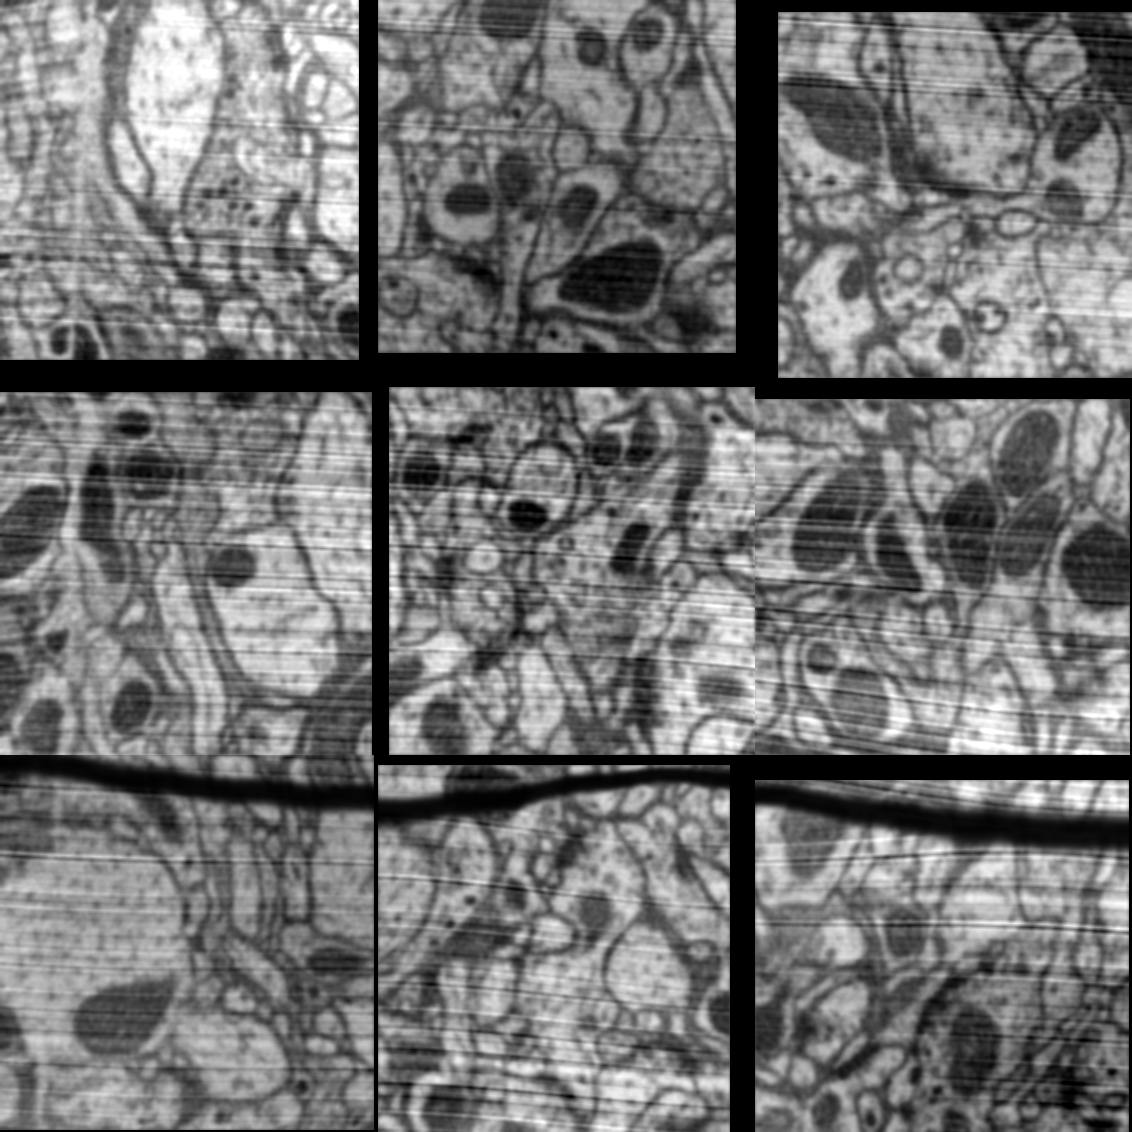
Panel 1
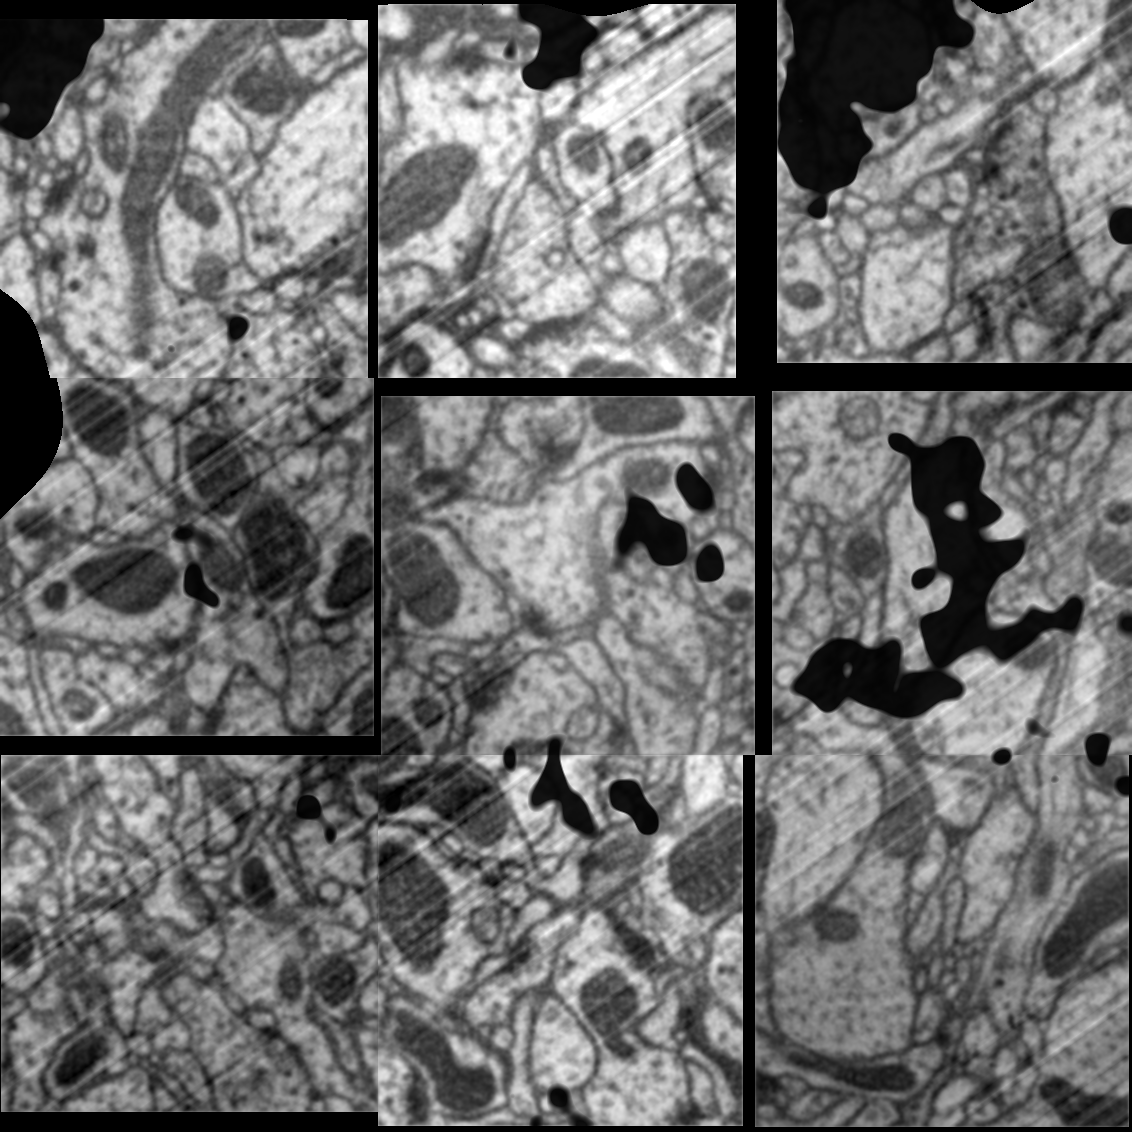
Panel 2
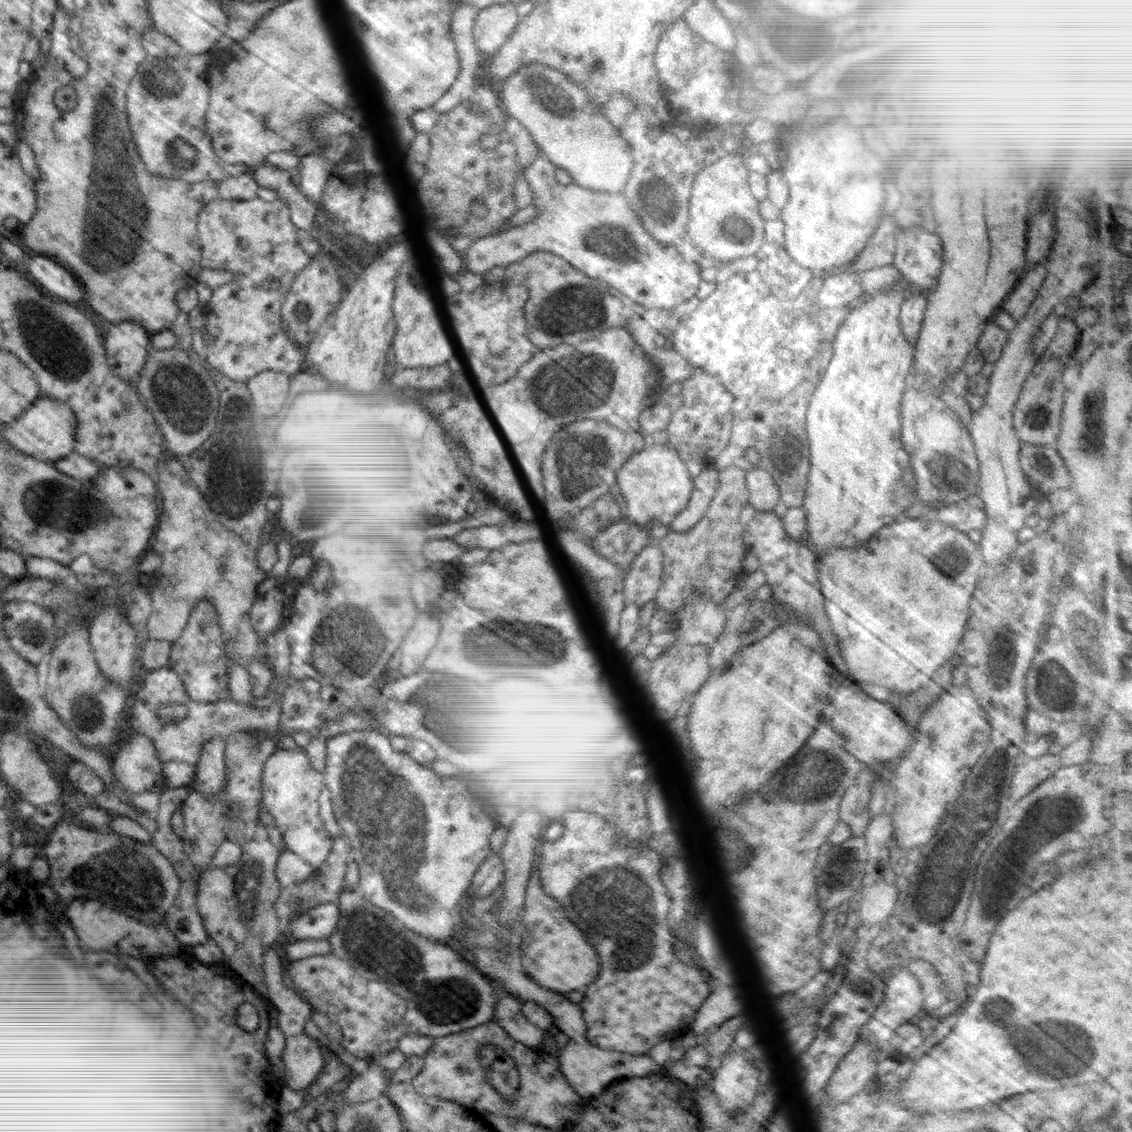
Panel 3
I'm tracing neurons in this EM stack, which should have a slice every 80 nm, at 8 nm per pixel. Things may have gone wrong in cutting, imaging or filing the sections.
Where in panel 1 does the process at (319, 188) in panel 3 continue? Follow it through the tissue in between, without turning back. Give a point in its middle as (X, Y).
(1004, 367)

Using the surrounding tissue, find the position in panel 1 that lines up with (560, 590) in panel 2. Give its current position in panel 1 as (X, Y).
(705, 511)

